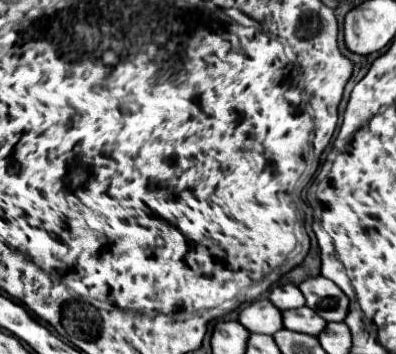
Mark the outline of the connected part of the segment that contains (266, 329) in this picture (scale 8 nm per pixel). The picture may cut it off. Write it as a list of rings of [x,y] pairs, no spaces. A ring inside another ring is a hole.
[[[259,298],[251,302],[247,308],[241,310],[239,322],[249,330],[257,334],[275,334],[283,328],[281,310],[277,310],[267,298]]]

